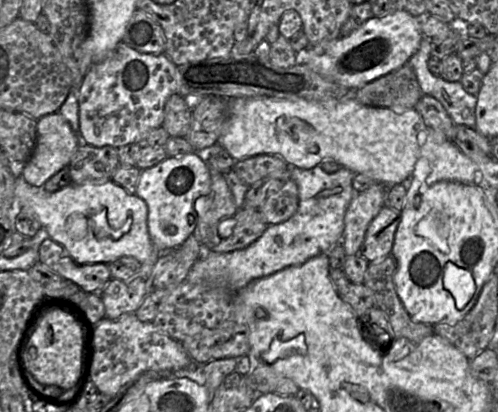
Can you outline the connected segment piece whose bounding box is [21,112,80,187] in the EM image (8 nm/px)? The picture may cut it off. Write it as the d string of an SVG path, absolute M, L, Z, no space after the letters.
M58 112L37 120L37 141L22 178L31 186L43 187L47 180L68 167L80 145L80 137Z

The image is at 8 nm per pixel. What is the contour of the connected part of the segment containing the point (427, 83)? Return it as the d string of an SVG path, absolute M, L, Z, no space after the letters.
M424 37L418 51L408 61L416 74L422 95L437 99L456 125L475 129L477 97L467 93L460 81L448 82L429 71L430 49L430 39Z

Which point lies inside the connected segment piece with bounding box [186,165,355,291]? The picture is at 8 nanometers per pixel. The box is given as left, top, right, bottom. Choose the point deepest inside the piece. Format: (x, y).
(318, 224)

